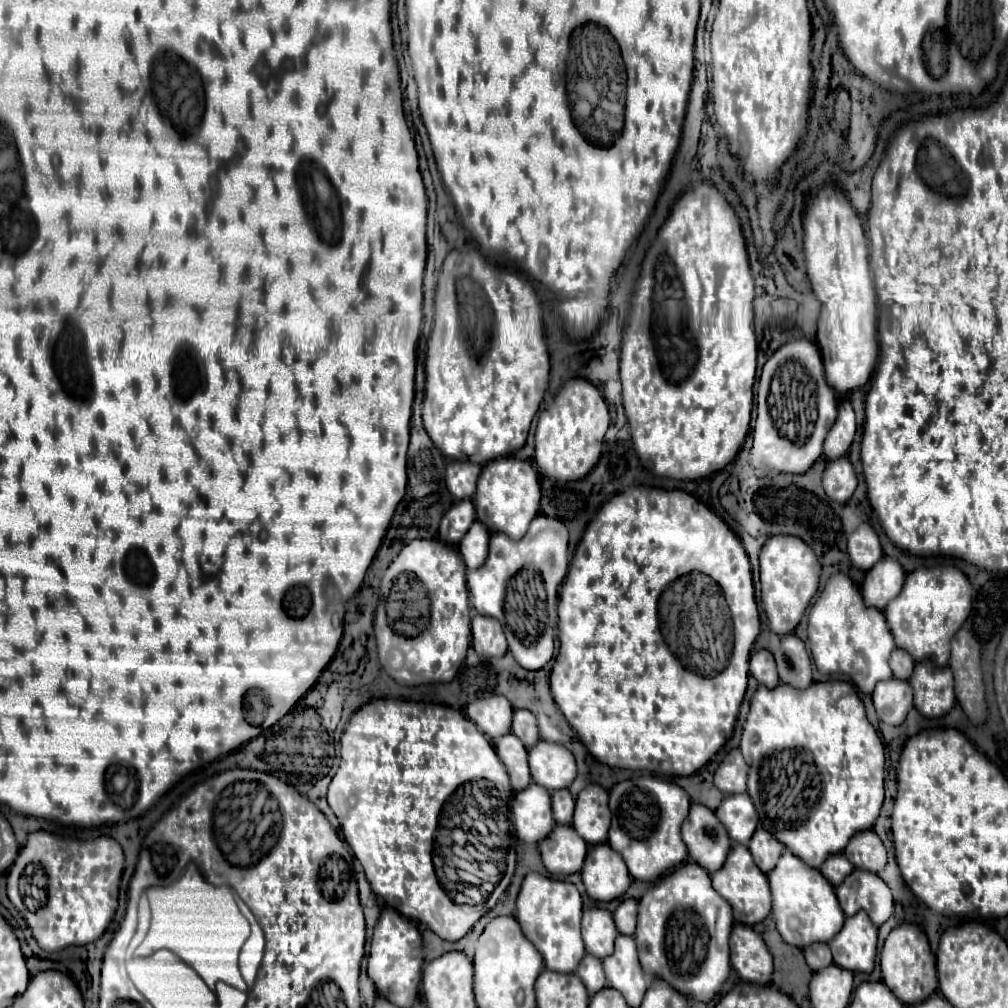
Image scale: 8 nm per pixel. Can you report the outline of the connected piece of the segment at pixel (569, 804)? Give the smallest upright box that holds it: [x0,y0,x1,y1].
[551,790,575,824]

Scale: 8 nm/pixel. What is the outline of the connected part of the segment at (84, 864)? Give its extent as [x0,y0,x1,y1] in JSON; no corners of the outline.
[7,832,123,952]

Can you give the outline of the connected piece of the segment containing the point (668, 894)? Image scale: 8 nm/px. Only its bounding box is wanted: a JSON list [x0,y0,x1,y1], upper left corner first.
[635,862,731,1002]

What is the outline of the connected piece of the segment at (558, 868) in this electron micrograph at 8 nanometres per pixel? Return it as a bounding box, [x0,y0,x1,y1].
[539,826,587,874]

